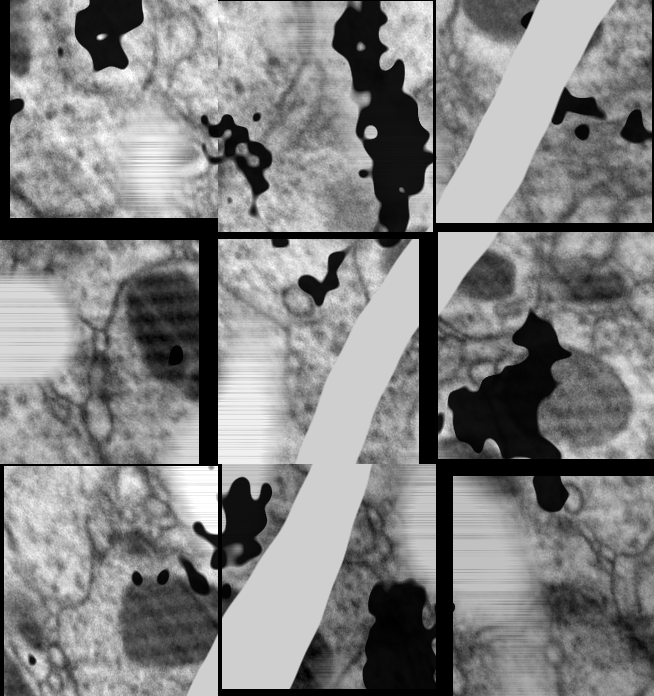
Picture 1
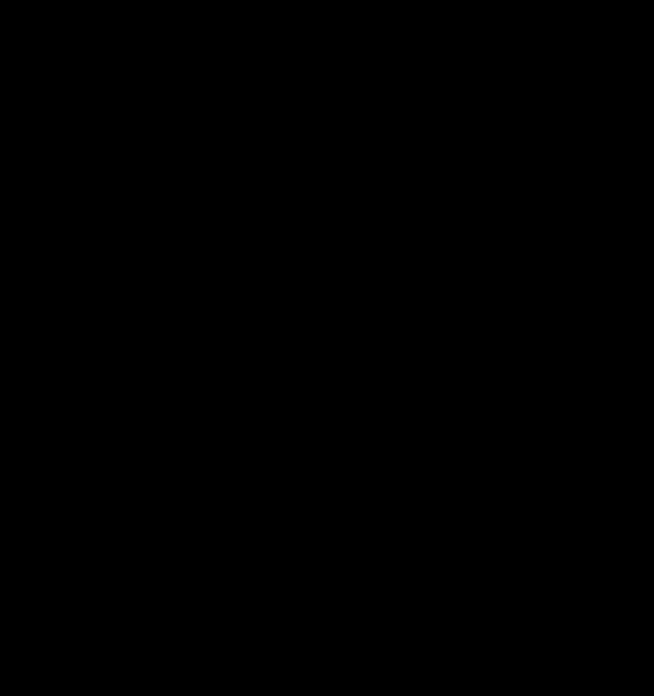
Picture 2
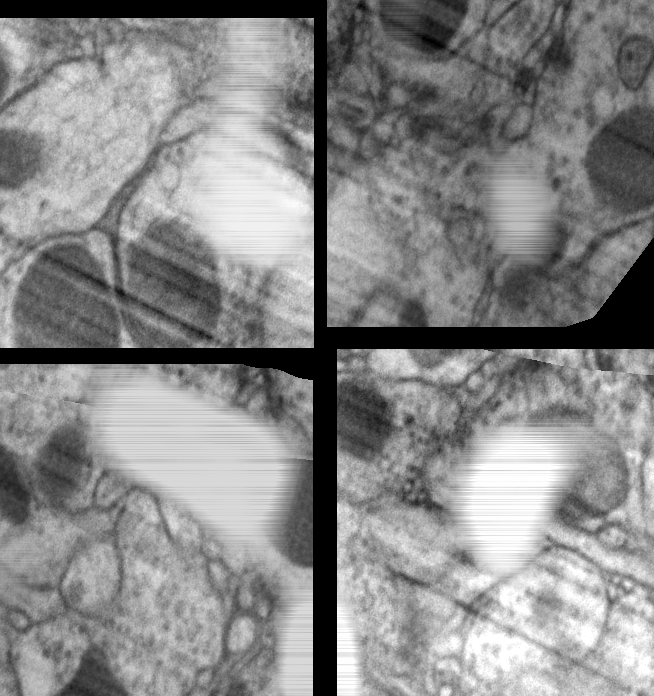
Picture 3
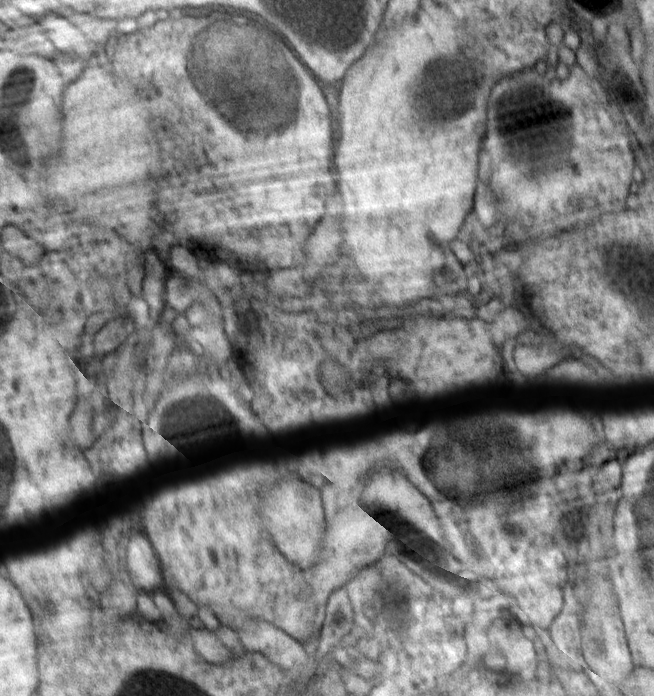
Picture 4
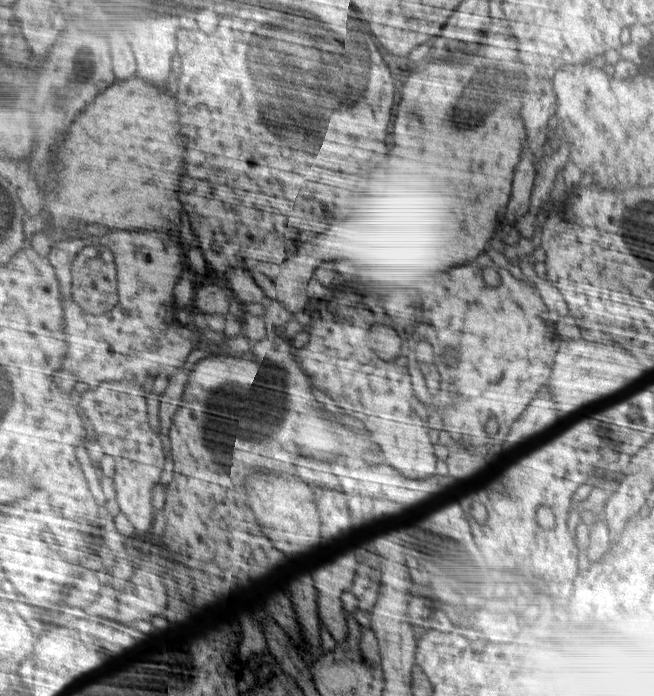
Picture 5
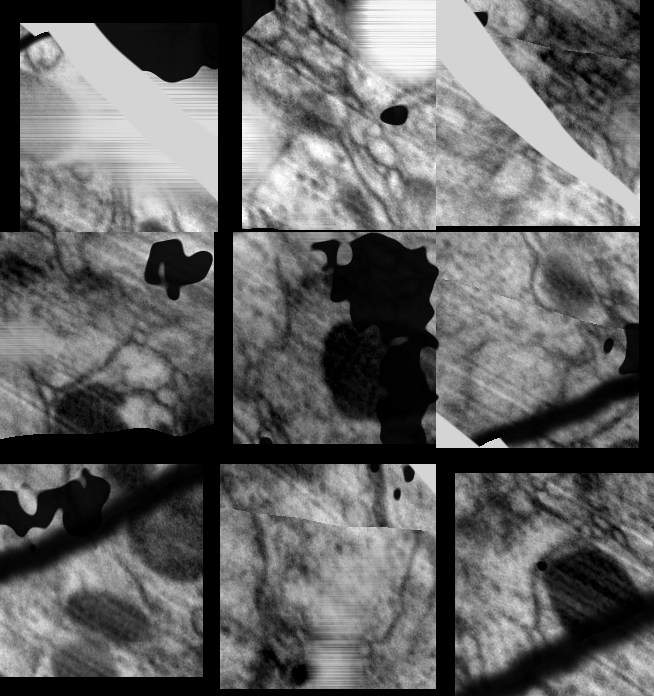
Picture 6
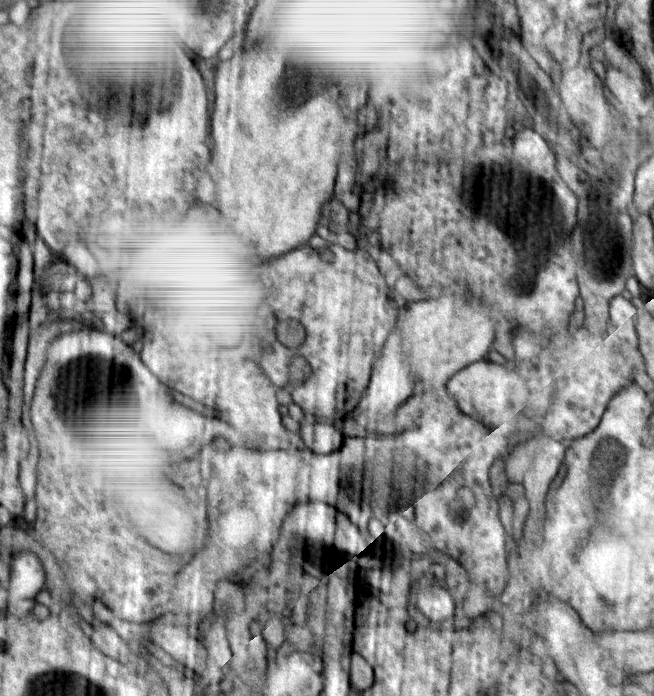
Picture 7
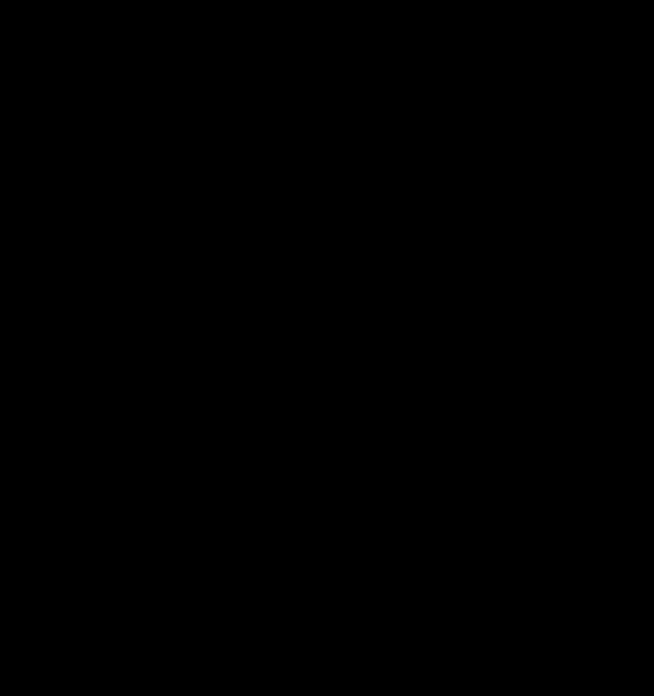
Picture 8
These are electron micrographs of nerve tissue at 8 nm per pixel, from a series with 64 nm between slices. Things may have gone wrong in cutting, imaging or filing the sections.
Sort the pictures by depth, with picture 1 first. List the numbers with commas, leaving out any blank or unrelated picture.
1, 6, 3, 4, 7, 5

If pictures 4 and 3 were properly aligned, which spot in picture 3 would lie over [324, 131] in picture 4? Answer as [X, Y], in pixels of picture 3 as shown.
[138, 197]

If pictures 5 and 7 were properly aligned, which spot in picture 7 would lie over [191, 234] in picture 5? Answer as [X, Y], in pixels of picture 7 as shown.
[27, 222]

